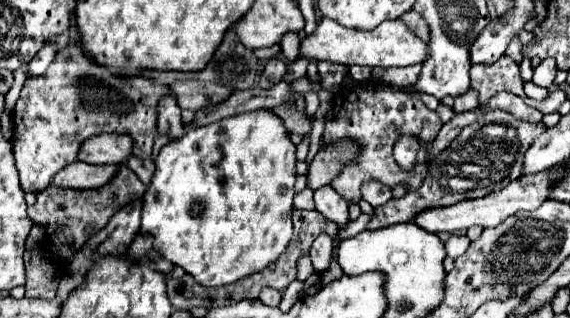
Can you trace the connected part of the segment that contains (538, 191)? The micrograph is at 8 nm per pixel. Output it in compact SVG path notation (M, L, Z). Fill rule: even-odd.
M541 171L541 173L529 173L529 175L521 175L515 181L511 181L505 189L501 191L493 191L481 199L473 199L473 201L463 201L463 203L455 203L455 205L447 205L447 207L431 207L431 209L423 209L419 215L415 215L413 223L419 225L421 229L429 231L429 233L441 233L441 231L465 231L473 225L481 225L481 227L495 227L501 221L505 221L507 217L515 215L517 211L535 211L543 201L549 199L549 187L553 183L553 175L549 171Z

